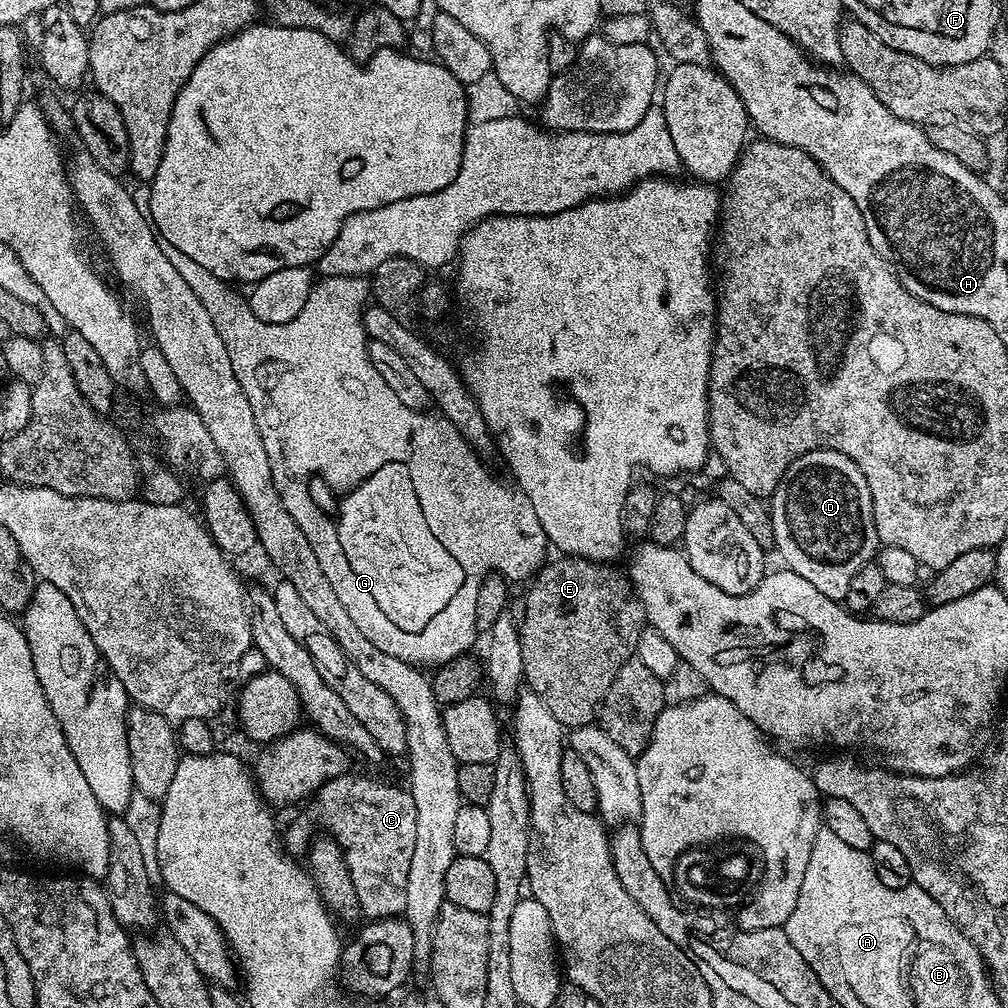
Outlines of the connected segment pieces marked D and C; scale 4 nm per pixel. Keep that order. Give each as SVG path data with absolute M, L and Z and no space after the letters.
M815 448L814 451L808 452L805 456L798 457L786 470L786 474L770 497L770 511L772 513L772 525L774 526L774 538L776 539L774 548L775 551L780 551L781 558L788 563L785 564L787 571L806 578L806 582L810 582L810 586L814 586L817 590L822 590L822 594L826 594L826 598L837 602L843 601L846 589L850 586L850 578L854 578L854 574L858 574L858 570L862 570L862 566L873 563L878 552L876 527L874 526L870 503L870 486L866 486L866 478L862 478L862 470L858 470L858 466L854 466L854 462L850 462L850 458L846 458L846 454L835 452L829 448Z
M335 776L333 780L328 780L321 786L319 792L315 793L314 801L320 807L320 820L325 824L327 831L333 840L338 842L338 846L344 852L344 861L350 870L350 878L354 882L354 890L358 894L361 913L368 920L385 920L391 916L400 916L406 906L406 878L410 874L410 858L414 855L414 834L418 834L418 810L414 810L414 798L407 787L395 788L392 784L378 784L374 780L366 780L362 776Z

